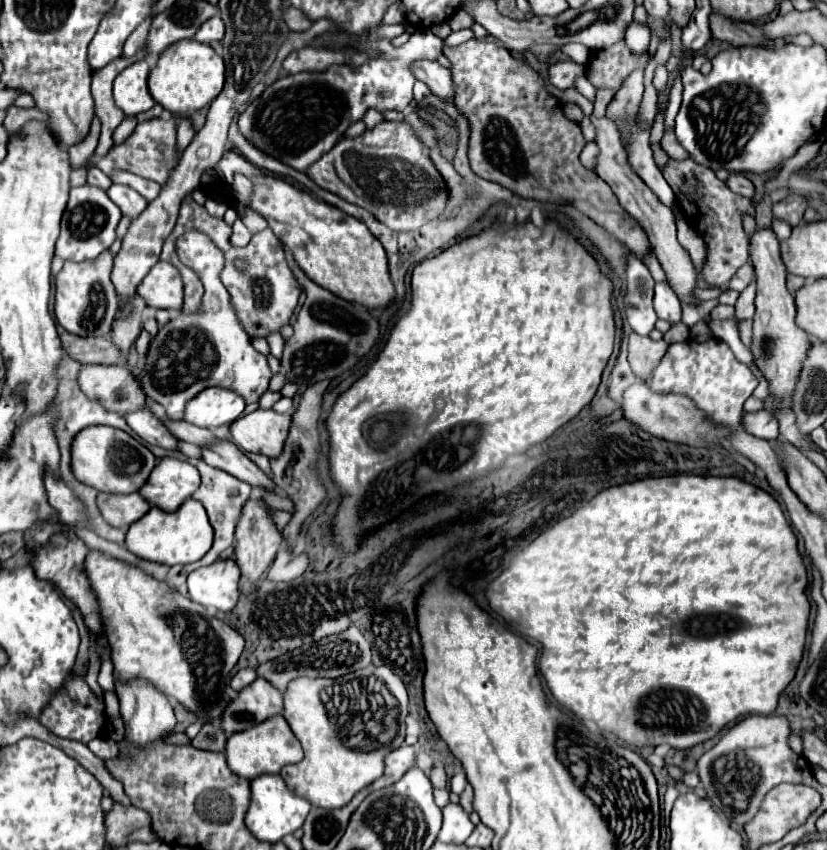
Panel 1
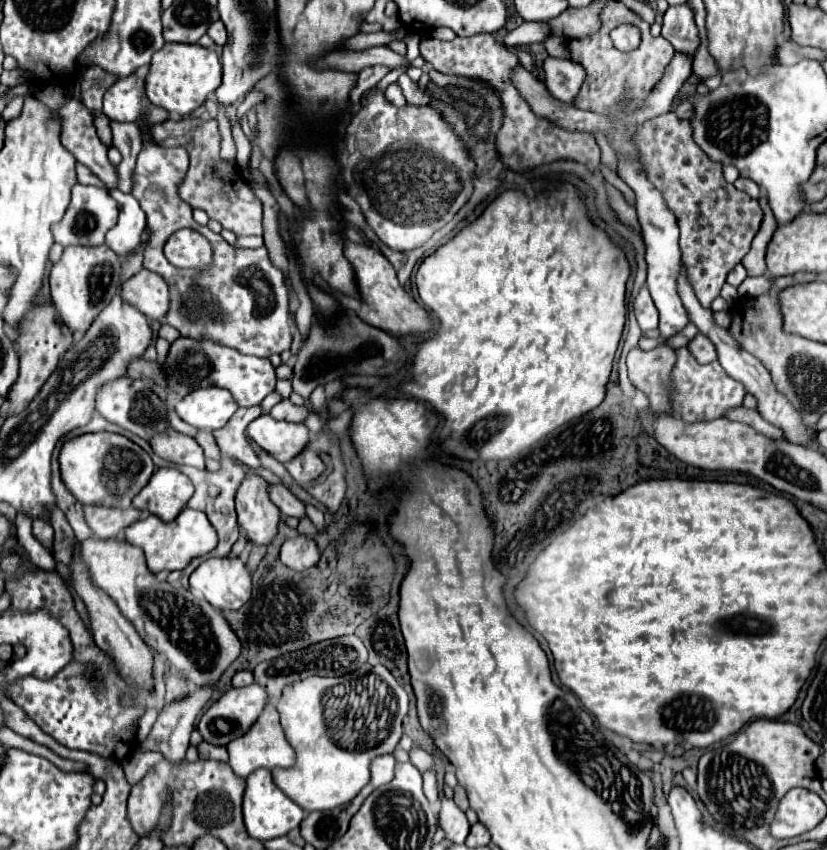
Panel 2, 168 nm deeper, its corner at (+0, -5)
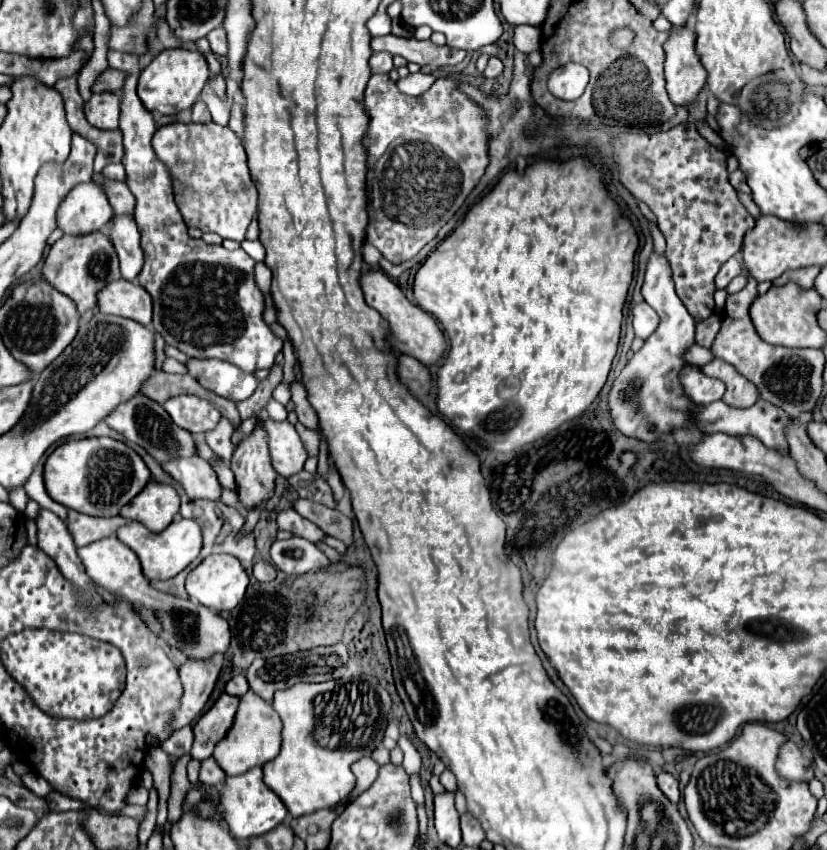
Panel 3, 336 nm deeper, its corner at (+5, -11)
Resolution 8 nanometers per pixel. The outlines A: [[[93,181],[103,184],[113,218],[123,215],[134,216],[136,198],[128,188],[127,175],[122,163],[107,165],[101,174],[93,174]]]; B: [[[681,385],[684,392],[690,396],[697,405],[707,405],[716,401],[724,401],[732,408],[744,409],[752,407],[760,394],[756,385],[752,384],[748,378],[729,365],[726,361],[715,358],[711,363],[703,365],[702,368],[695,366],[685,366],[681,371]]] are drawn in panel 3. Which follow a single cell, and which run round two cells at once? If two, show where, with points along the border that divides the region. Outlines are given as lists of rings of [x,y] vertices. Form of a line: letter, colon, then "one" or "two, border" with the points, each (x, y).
A: two, border (101, 175), (111, 180), (126, 182)
B: two, border (701, 368), (705, 374), (717, 378), (723, 384), (724, 392), (721, 400)

